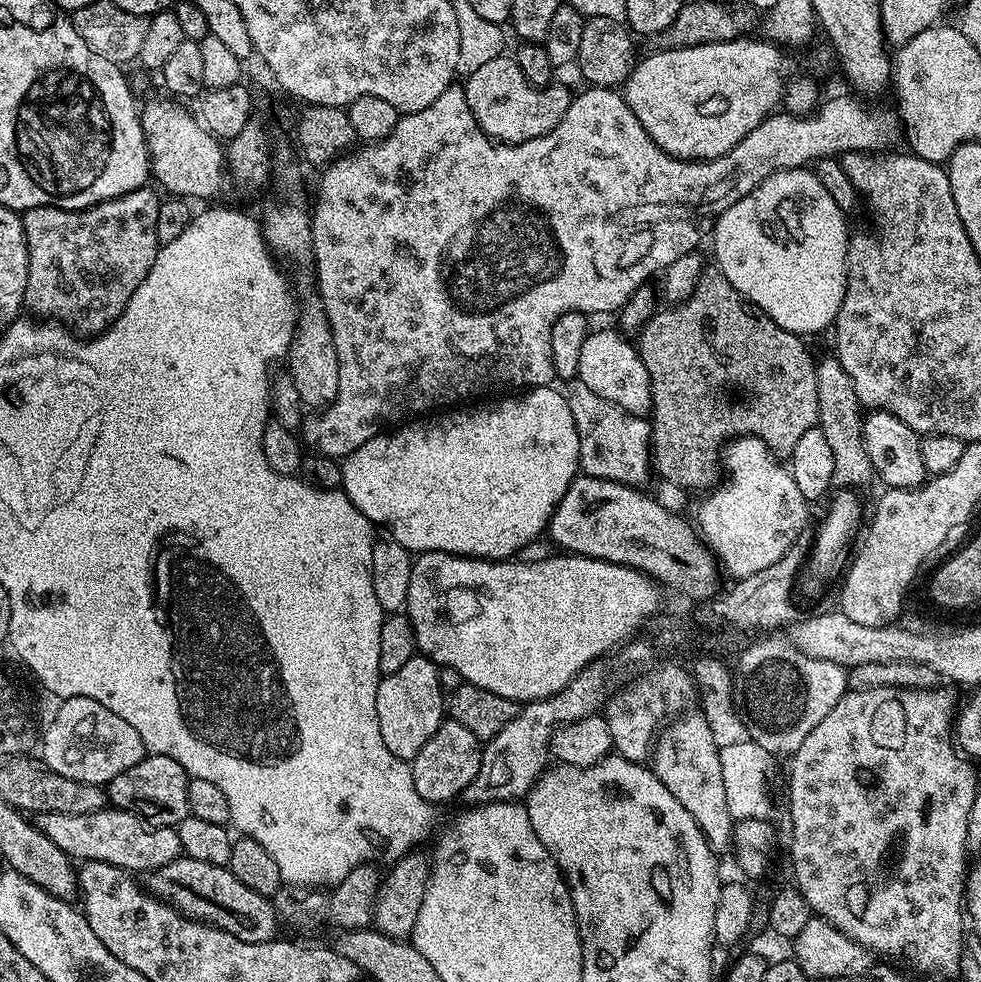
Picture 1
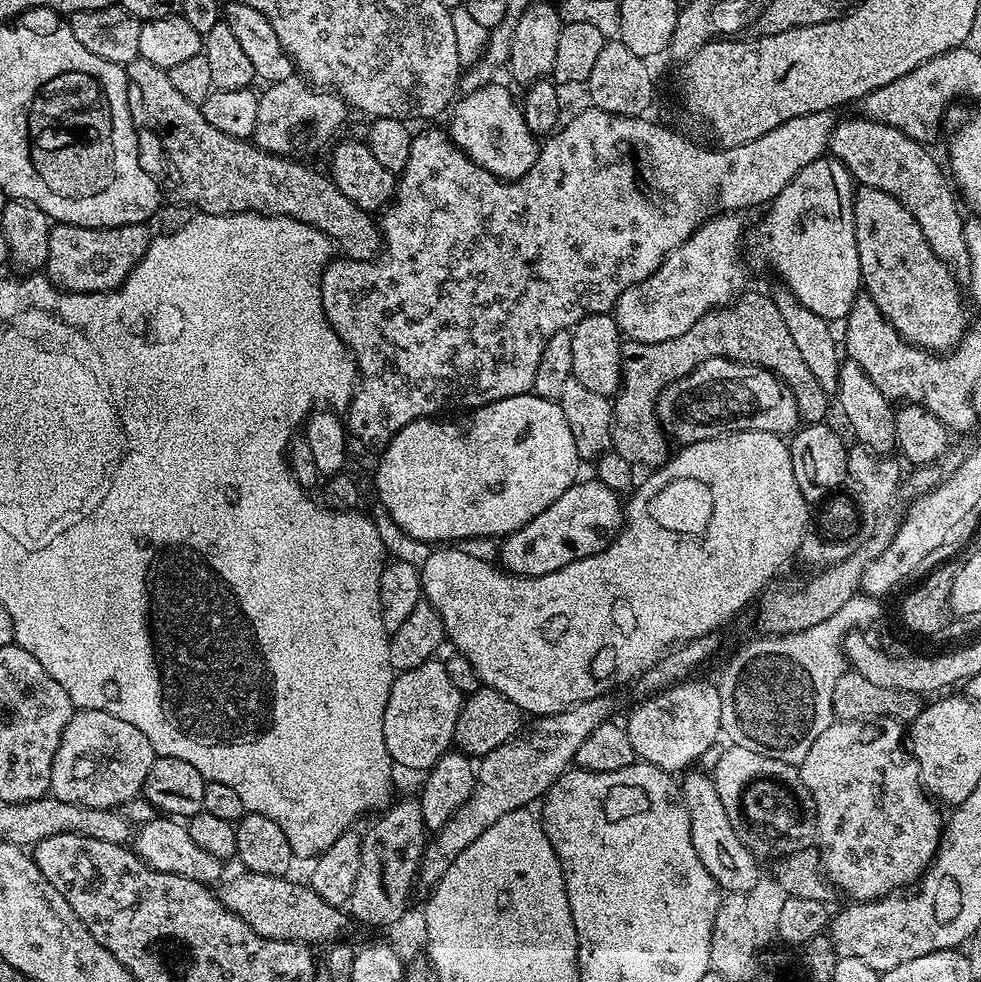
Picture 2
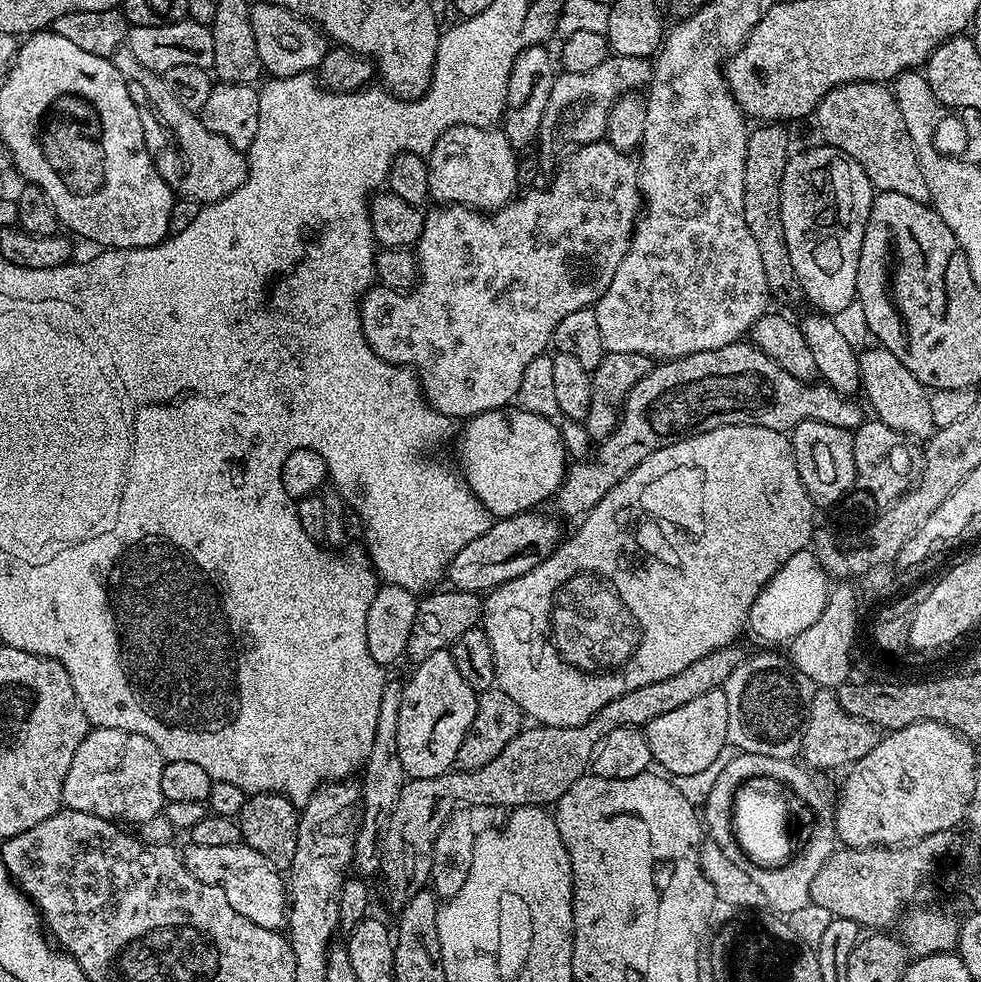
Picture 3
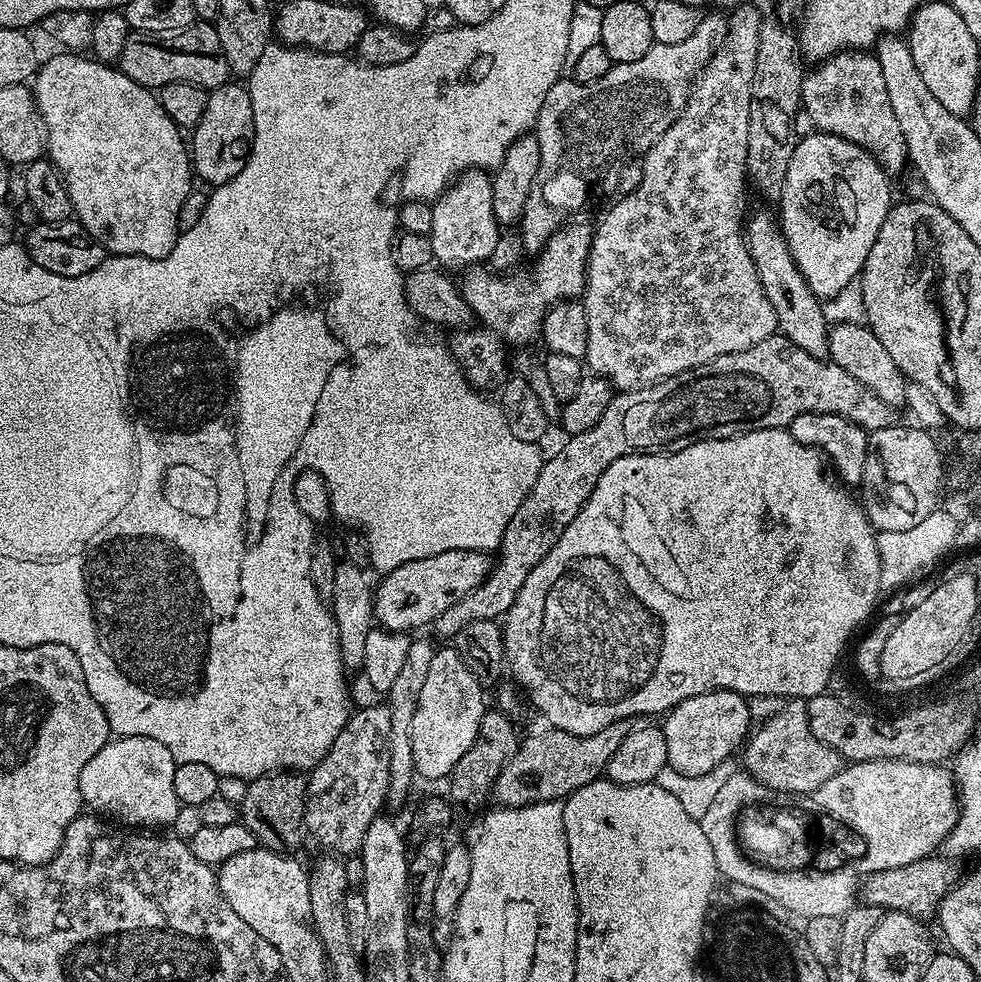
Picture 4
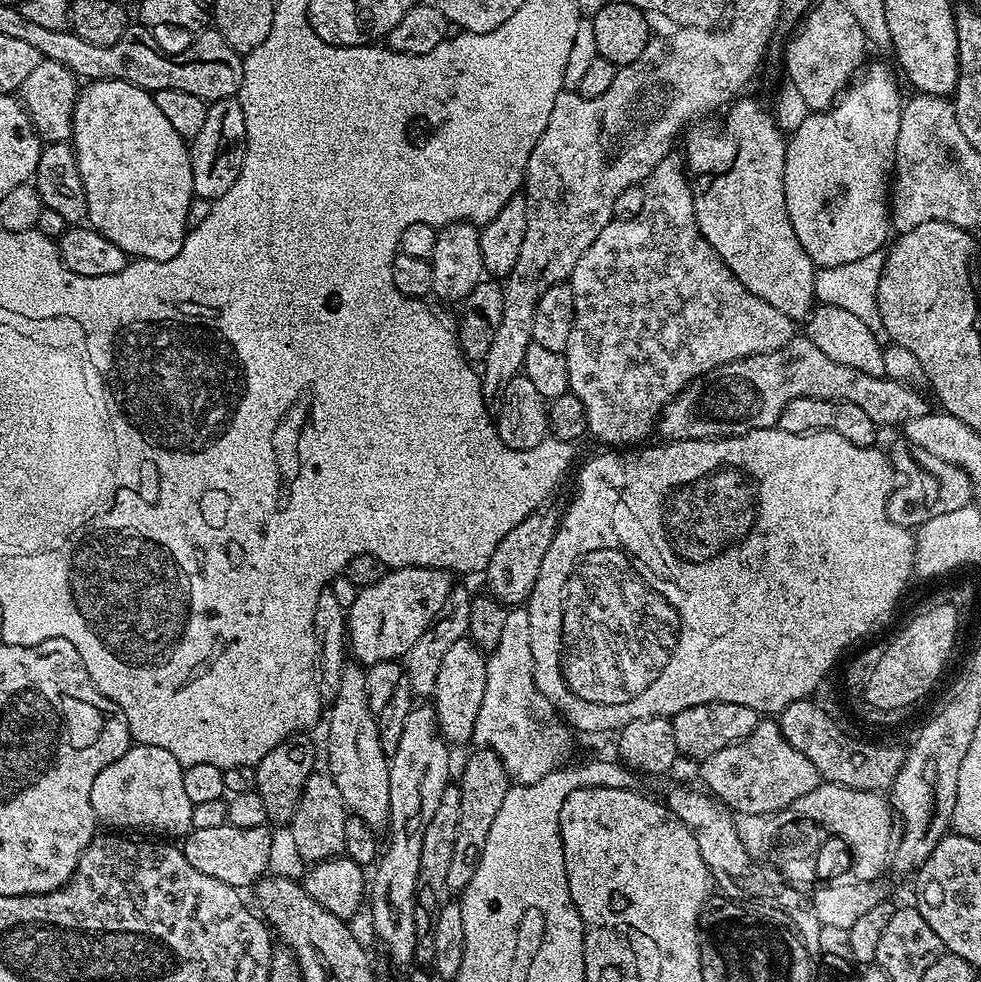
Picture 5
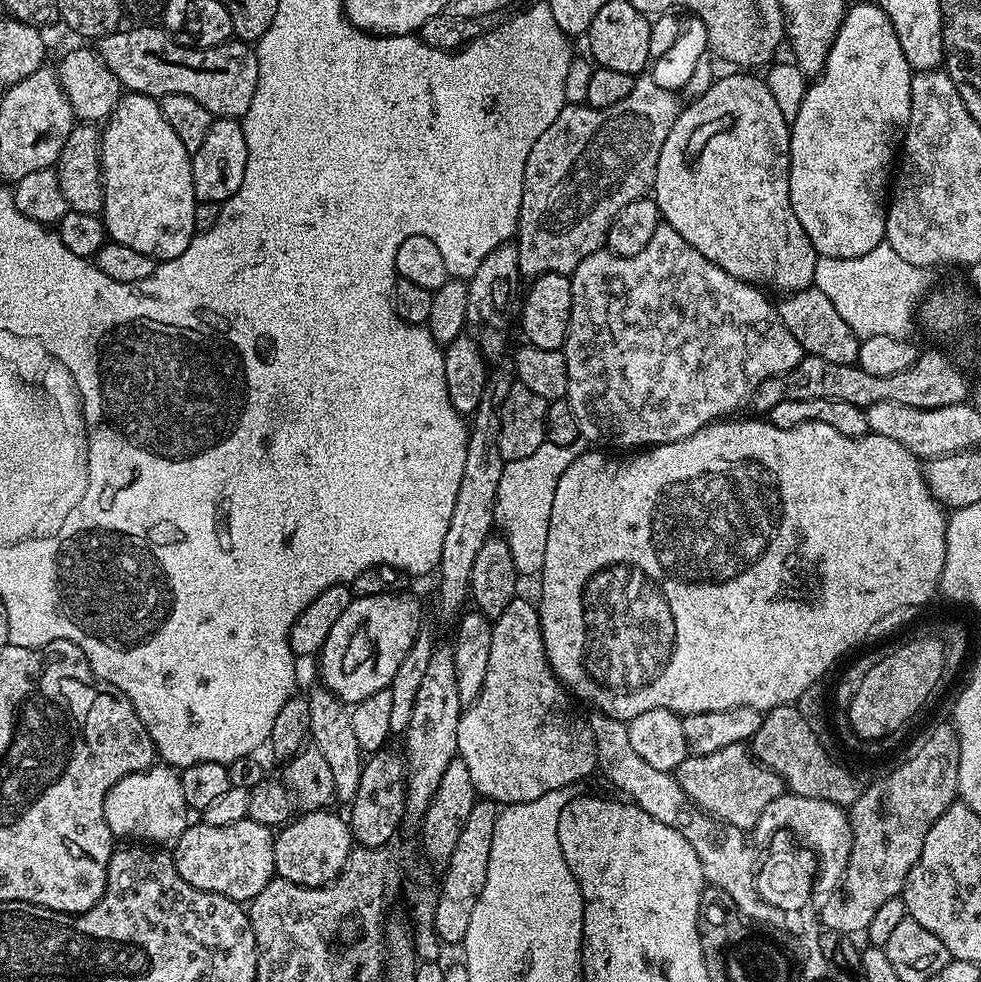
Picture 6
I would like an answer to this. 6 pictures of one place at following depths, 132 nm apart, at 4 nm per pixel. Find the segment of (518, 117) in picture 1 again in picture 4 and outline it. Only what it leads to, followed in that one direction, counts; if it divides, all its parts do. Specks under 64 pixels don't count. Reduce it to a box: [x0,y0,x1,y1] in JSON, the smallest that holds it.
[430,168,502,270]

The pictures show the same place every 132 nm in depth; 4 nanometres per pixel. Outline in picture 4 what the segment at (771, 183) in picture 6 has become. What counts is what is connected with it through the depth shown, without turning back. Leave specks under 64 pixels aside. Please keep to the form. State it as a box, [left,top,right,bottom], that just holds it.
[746,212,830,357]

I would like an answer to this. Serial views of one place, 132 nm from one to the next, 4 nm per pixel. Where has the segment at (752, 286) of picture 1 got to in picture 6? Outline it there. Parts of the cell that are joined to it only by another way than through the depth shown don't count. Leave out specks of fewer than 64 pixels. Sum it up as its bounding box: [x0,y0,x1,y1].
[790,3,913,258]

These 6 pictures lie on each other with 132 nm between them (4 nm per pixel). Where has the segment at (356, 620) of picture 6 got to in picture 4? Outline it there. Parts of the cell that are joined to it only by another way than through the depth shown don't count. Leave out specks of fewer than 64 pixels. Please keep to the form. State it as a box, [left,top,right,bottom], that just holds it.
[372,549,494,634]

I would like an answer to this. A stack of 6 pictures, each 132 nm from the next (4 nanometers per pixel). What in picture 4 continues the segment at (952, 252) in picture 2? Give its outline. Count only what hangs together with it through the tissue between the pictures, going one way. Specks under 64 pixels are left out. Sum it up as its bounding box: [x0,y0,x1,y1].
[802,50,909,177]

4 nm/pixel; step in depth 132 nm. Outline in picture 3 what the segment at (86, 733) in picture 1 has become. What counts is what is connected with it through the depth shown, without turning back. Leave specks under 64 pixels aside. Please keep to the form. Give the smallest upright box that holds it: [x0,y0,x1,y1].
[62,727,166,826]

